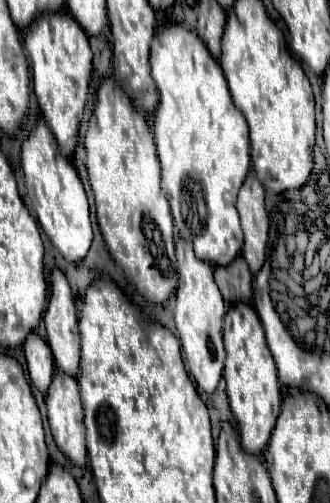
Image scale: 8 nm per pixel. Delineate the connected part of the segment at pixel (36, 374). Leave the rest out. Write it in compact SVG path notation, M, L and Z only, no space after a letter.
M29 333L29 337L25 339L25 345L23 345L23 351L25 351L31 383L41 393L47 393L51 379L53 379L53 373L55 373L53 355L49 353L49 345L39 335Z

